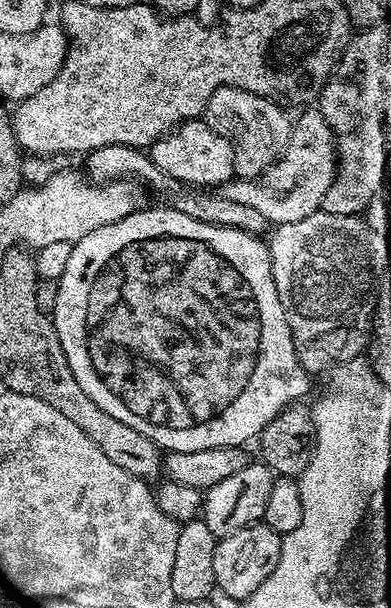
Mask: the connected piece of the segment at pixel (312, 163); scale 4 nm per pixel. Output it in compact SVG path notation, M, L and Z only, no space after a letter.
M316 108L306 110L293 119L286 147L275 162L267 166L255 178L239 178L221 183L220 192L228 200L249 204L264 216L267 224L283 226L292 220L304 220L304 216L319 213L321 199L334 182L336 151L330 129Z

